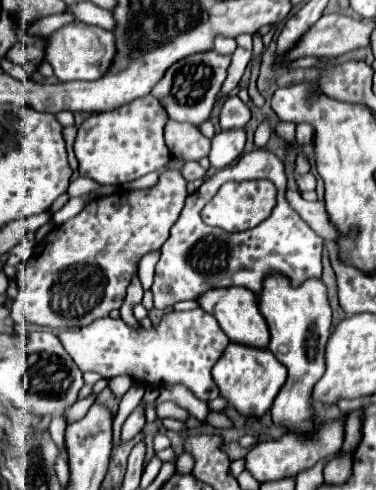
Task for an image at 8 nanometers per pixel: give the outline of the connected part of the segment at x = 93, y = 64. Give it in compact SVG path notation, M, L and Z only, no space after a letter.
M82 22L68 24L68 26L60 28L60 32L54 32L48 38L46 56L44 58L52 64L56 78L62 80L62 82L100 80L112 68L114 58L116 58L114 34L112 32L104 32L102 28L92 28L92 26L82 24Z

